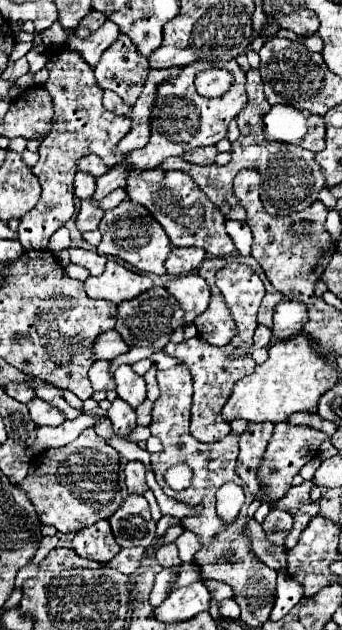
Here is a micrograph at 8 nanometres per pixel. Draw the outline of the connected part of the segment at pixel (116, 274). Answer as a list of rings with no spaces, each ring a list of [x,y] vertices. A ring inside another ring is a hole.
[[[114,260],[106,262],[106,270],[102,276],[98,276],[98,278],[88,276],[84,280],[84,288],[90,298],[104,298],[114,304],[118,304],[122,300],[132,300],[140,292],[144,292],[152,286],[154,284],[146,274],[132,272]]]

